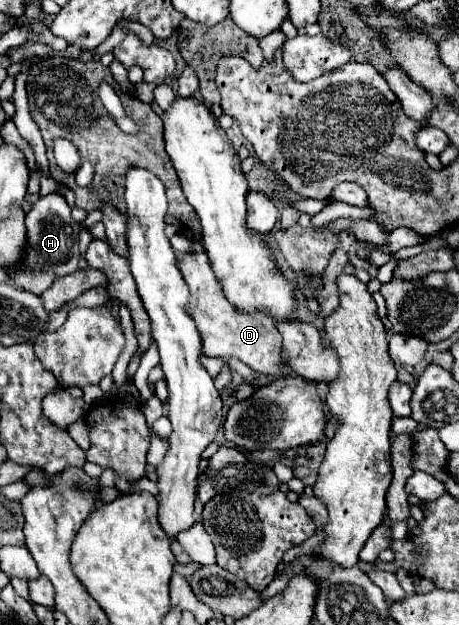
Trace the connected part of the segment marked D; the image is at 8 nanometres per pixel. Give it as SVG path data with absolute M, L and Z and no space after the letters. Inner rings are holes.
M192 251L178 259L178 269L190 289L188 311L202 335L202 351L208 357L236 357L246 363L256 373L280 377L282 369L282 337L272 323L272 317L266 311L244 313L236 309L226 297L224 291L210 267L206 251Z

